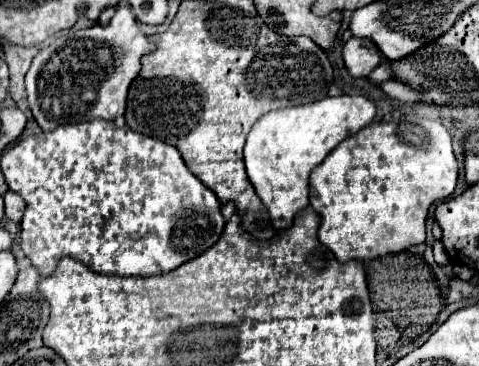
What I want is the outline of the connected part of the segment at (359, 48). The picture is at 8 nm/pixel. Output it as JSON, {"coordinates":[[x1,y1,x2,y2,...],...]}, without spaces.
{"coordinates":[[351,37,343,45,345,67,347,67,349,75,355,77,355,79,367,77,381,63,381,59,383,59,381,51,377,51,377,45,373,41,369,41,369,39]]}

